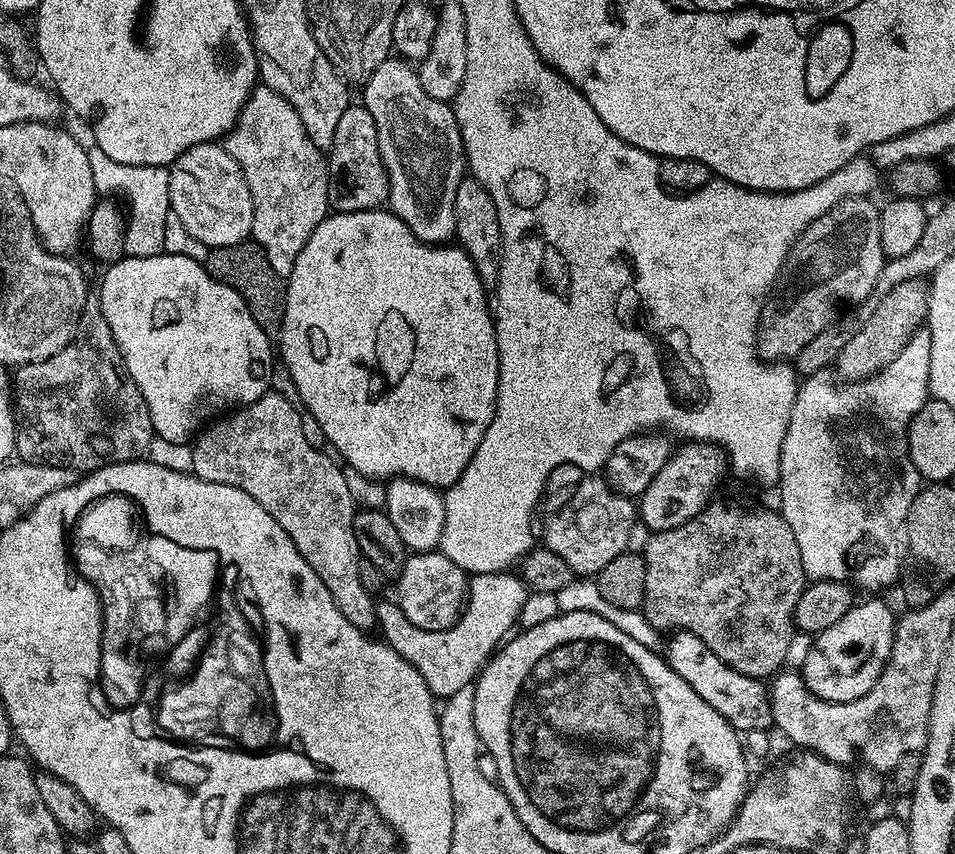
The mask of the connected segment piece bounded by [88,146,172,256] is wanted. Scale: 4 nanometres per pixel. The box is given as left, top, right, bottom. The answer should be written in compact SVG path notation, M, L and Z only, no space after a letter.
M95 146L88 148L90 174L94 174L94 186L104 198L112 198L117 192L128 199L126 223L124 226L124 251L130 256L158 256L164 252L166 214L170 211L170 171L167 167L126 166L126 162L114 162L106 158Z

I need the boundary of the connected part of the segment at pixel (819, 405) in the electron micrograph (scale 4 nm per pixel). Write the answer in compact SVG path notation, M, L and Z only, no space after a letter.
M921 326L888 365L864 380L841 382L825 370L803 377L797 387L780 455L778 511L794 530L809 581L842 580L864 588L884 588L899 581L906 556L910 502L914 502L922 487L910 458L908 431L914 414L930 399L931 345L932 331Z

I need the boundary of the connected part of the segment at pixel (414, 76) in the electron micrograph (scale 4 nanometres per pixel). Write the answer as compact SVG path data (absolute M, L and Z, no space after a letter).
M383 60L363 88L362 103L374 118L378 150L388 171L392 215L426 244L440 246L451 241L456 231L454 194L466 172L464 143L455 111L422 90L419 71L407 60Z

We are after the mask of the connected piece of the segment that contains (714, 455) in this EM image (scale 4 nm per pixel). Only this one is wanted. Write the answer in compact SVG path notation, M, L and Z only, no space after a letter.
M707 442L685 444L688 444L685 448L680 449L679 447L673 451L666 466L662 466L662 470L658 470L658 474L654 474L654 482L650 482L650 486L646 486L646 490L638 497L638 520L641 525L645 524L648 527L649 533L674 530L674 526L682 526L682 522L694 518L694 514L698 514L708 507L713 499L712 491L715 490L716 483L724 476L724 468L726 472L726 456L717 445Z

